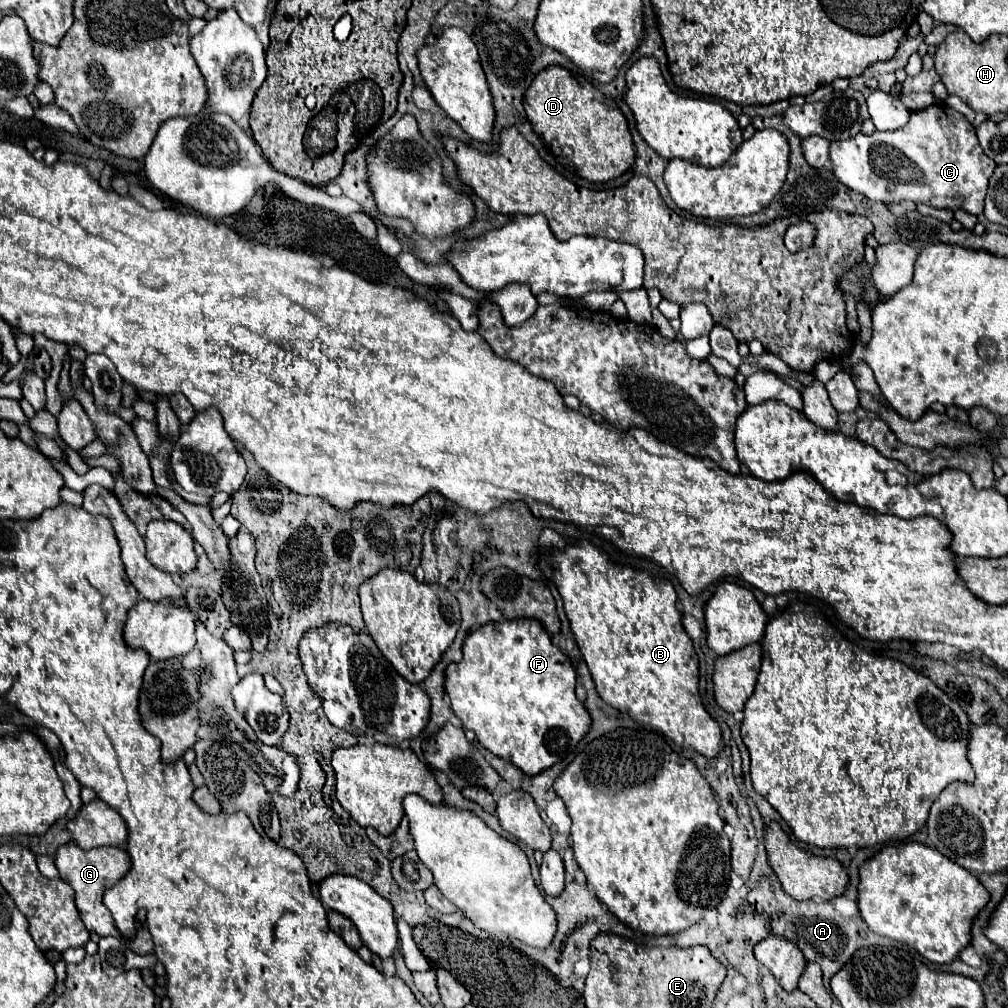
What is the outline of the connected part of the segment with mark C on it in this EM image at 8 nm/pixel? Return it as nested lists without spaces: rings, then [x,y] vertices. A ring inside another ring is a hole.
[[[930,105],[924,111],[910,111],[910,119],[902,129],[896,131],[886,131],[886,133],[872,133],[864,135],[858,133],[852,139],[838,139],[830,143],[830,163],[832,163],[832,173],[836,179],[840,179],[842,185],[848,189],[854,189],[862,193],[866,199],[872,201],[914,201],[914,203],[924,203],[936,209],[964,209],[972,215],[978,215],[984,211],[984,197],[986,197],[986,187],[988,179],[996,167],[996,163],[984,155],[976,131],[972,123],[958,111],[950,109],[948,105]]]

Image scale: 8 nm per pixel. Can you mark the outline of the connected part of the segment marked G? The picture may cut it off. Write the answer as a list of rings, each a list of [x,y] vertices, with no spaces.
[[[66,843],[56,853],[56,867],[60,871],[60,877],[74,889],[74,903],[80,911],[80,917],[82,917],[86,929],[98,933],[100,937],[112,935],[112,937],[122,939],[120,931],[114,927],[116,923],[114,923],[108,907],[102,903],[102,897],[104,897],[106,889],[110,889],[116,881],[120,881],[128,873],[128,869],[130,869],[128,851],[124,847],[98,847],[98,849],[84,851],[76,843]]]

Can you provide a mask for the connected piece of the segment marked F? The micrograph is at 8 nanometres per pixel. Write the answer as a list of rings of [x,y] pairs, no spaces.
[[[534,619],[488,623],[470,633],[462,647],[462,659],[448,665],[446,679],[446,693],[464,729],[472,729],[490,753],[516,765],[526,775],[542,773],[554,763],[560,763],[588,733],[592,721],[574,689],[576,671],[570,659],[550,641],[550,635]]]

